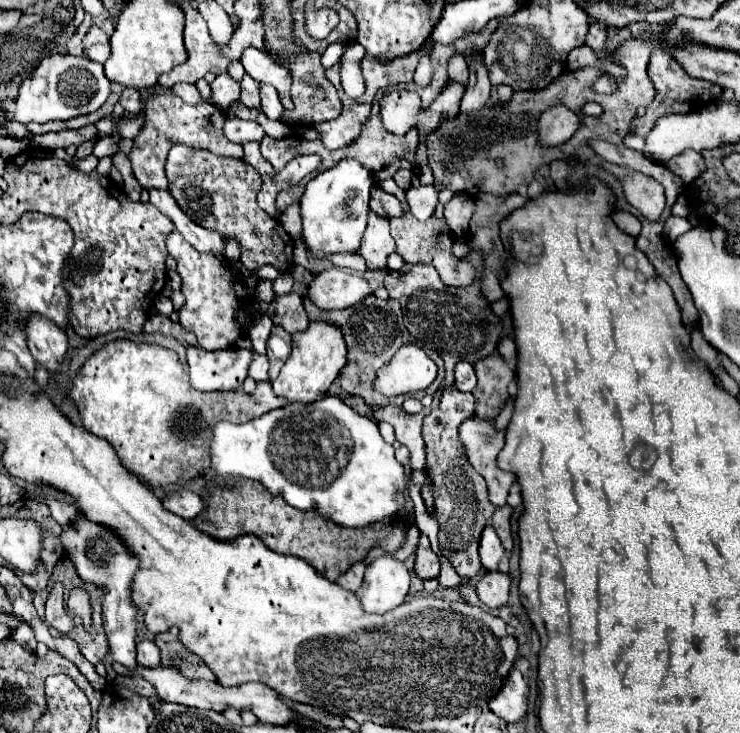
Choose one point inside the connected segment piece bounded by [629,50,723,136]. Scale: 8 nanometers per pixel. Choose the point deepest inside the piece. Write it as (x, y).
(676, 92)

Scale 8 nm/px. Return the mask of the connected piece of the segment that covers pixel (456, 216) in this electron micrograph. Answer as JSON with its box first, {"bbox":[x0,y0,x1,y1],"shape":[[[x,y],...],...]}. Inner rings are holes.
{"bbox":[445,192,475,238],"shape":[[[457,192],[445,204],[445,220],[455,236],[463,238],[465,232],[469,232],[469,220],[473,218],[473,208],[475,208],[475,200],[463,192]]]}

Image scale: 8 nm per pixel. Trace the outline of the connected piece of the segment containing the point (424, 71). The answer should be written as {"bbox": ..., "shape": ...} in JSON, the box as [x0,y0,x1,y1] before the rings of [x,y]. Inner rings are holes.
{"bbox":[413,52,433,88],"shape":[[[425,52],[419,56],[419,64],[417,64],[417,70],[415,70],[415,76],[413,76],[413,82],[415,86],[419,88],[425,88],[429,86],[433,78],[433,64],[431,64],[431,52]]]}

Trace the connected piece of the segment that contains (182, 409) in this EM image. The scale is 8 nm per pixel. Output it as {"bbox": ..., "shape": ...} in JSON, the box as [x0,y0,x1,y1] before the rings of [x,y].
{"bbox":[69,340,287,488],"shape":[[[113,340],[107,342],[101,350],[97,350],[75,376],[69,396],[77,400],[83,426],[91,434],[105,438],[115,448],[121,464],[155,488],[185,486],[187,482],[199,476],[201,468],[207,466],[209,458],[207,452],[209,424],[223,418],[231,418],[235,424],[243,424],[287,404],[285,398],[273,394],[271,382],[257,382],[257,390],[253,394],[247,394],[241,388],[235,390],[235,410],[229,412],[225,408],[225,394],[221,394],[223,398],[219,398],[217,392],[199,394],[191,388],[189,372],[181,364],[177,352],[161,348],[157,344],[131,340]]]}

